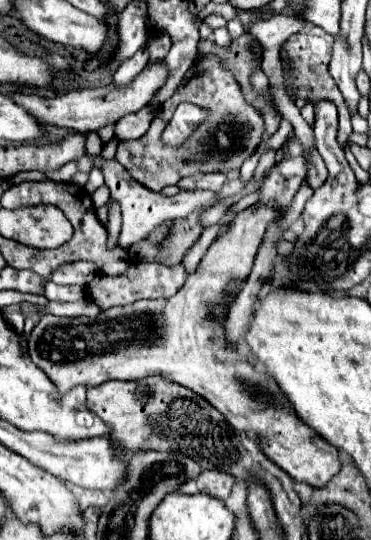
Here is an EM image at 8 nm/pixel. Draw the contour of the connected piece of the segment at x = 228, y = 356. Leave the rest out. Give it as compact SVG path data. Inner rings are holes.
M261 204L257 208L259 212L239 212L235 216L235 220L229 226L229 232L209 246L207 254L199 262L197 272L187 278L187 282L175 296L159 300L137 300L123 308L109 308L99 318L83 316L81 320L81 318L45 314L29 334L29 356L33 364L41 368L49 376L49 380L57 386L59 394L67 394L71 388L79 384L99 386L107 380L141 380L147 376L163 376L171 382L183 384L193 392L197 392L199 396L203 396L215 410L219 410L235 430L253 434L265 456L273 460L277 466L281 466L291 478L319 488L325 486L341 470L337 448L327 444L315 430L305 426L295 416L279 386L275 386L275 382L267 374L257 372L243 350L233 352L225 346L223 324L219 322L203 324L207 312L211 310L219 312L219 308L223 308L223 294L227 290L229 280L247 278L247 274L251 272L265 228L275 218L275 208Z

